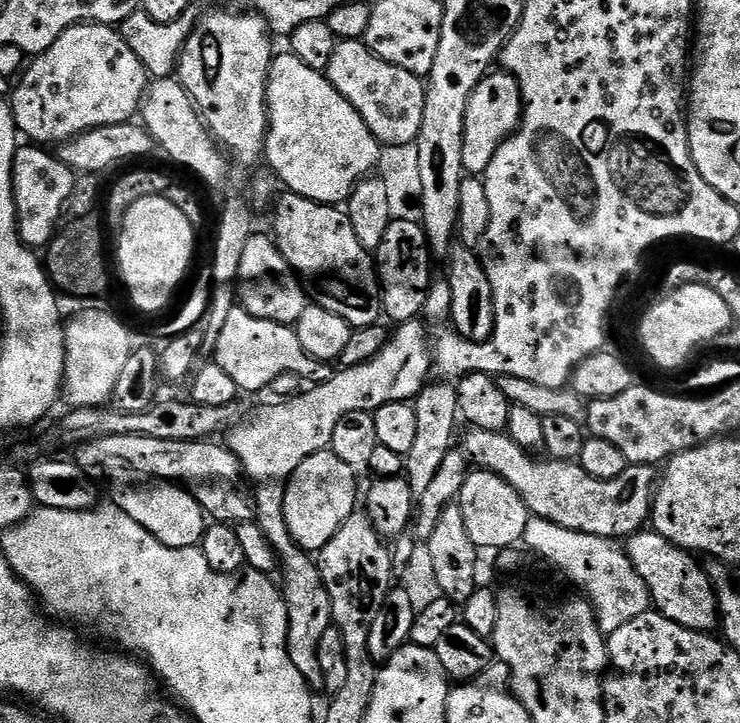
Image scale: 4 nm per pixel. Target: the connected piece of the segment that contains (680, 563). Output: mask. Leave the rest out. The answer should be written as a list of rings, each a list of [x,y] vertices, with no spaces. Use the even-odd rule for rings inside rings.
[[[641,530],[627,537],[626,551],[634,570],[638,570],[638,578],[646,582],[655,611],[670,618],[670,622],[678,622],[678,626],[686,626],[695,632],[712,634],[717,631],[720,607],[716,591],[707,571],[696,565],[698,560],[693,553],[666,542],[662,534],[651,530]]]

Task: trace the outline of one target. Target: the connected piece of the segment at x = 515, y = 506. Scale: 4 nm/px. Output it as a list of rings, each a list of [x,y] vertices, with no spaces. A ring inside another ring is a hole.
[[[469,471],[458,503],[462,519],[466,522],[466,534],[470,534],[470,542],[474,542],[477,549],[508,550],[523,541],[526,522],[530,519],[528,507],[526,502],[522,502],[518,490],[514,490],[514,486],[510,486],[510,482],[503,480],[496,472]]]

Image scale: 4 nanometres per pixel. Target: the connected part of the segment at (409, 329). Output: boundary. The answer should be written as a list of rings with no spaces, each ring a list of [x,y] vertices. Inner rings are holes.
[[[419,319],[405,320],[397,328],[400,329],[389,335],[382,350],[378,350],[374,358],[358,366],[341,367],[333,371],[331,378],[325,384],[312,384],[309,392],[304,390],[279,402],[272,402],[276,404],[268,404],[265,408],[258,409],[249,420],[241,419],[226,432],[226,437],[228,436],[226,446],[243,466],[244,475],[254,493],[255,523],[259,524],[262,534],[268,540],[268,545],[278,557],[279,575],[284,575],[282,593],[288,611],[288,657],[290,662],[294,662],[298,674],[302,674],[302,678],[312,690],[320,690],[324,686],[322,669],[318,667],[318,646],[322,643],[322,634],[326,634],[326,630],[333,627],[332,611],[330,610],[330,594],[326,594],[326,586],[322,582],[322,574],[318,574],[315,559],[297,546],[286,526],[284,499],[288,481],[292,479],[298,466],[306,462],[306,458],[325,451],[331,445],[334,438],[334,426],[338,426],[338,418],[342,418],[342,414],[354,414],[354,410],[373,413],[390,402],[403,400],[412,402],[429,383],[428,375],[432,372],[432,356],[428,353],[428,333],[430,333],[428,324]]]

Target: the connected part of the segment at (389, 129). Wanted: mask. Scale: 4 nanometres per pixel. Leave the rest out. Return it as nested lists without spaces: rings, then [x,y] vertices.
[[[341,40],[334,46],[327,70],[328,81],[358,110],[381,145],[415,141],[422,126],[425,81],[375,56],[363,40]]]

